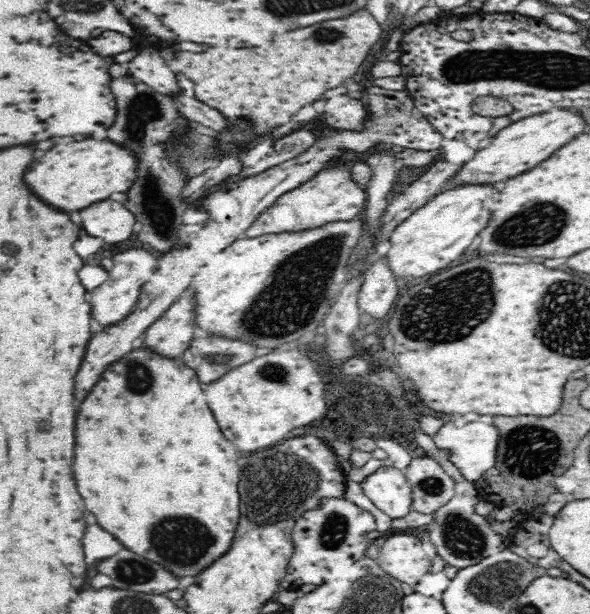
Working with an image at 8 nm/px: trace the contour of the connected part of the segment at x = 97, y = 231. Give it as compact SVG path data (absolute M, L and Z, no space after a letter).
M112 199L92 203L92 207L86 207L80 213L84 229L90 235L98 235L108 243L120 243L128 239L136 223L132 211Z

